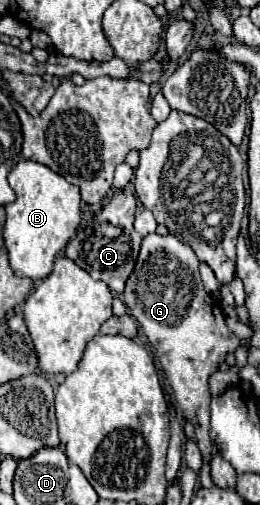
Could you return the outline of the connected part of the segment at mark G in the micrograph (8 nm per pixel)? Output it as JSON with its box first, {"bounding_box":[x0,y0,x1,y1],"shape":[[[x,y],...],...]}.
{"bounding_box":[124,234,240,488],"shape":[[[150,234],[142,240],[136,268],[126,282],[124,302],[156,350],[156,358],[166,374],[168,384],[172,386],[176,408],[196,430],[198,448],[204,456],[200,478],[202,486],[210,488],[212,478],[208,460],[212,444],[208,436],[210,408],[206,408],[210,402],[208,378],[218,370],[230,352],[236,352],[240,338],[226,326],[220,304],[204,292],[196,254],[188,244],[180,242],[172,234]]]}

